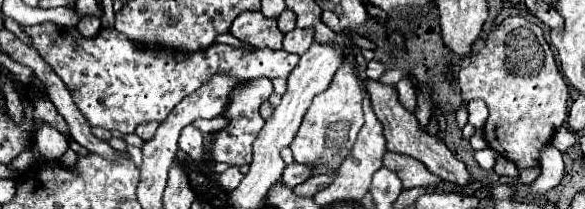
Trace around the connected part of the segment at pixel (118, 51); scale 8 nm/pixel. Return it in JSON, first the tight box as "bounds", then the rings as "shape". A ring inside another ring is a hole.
{"bounds":[23,21,299,133],"shape":[[[45,21],[41,25],[23,27],[23,31],[31,37],[31,45],[39,51],[39,55],[53,67],[53,71],[63,79],[67,89],[73,95],[75,105],[85,115],[91,127],[103,127],[107,131],[121,131],[121,133],[133,133],[135,127],[143,121],[165,121],[169,111],[185,99],[189,93],[199,89],[209,77],[215,73],[233,75],[239,79],[275,79],[275,77],[287,77],[295,63],[299,61],[297,55],[275,51],[275,49],[253,49],[245,51],[241,47],[231,45],[219,45],[213,43],[201,53],[175,53],[175,49],[139,49],[129,37],[123,37],[123,33],[115,29],[101,27],[99,33],[93,39],[83,37],[75,27],[59,27],[51,21]]]}

